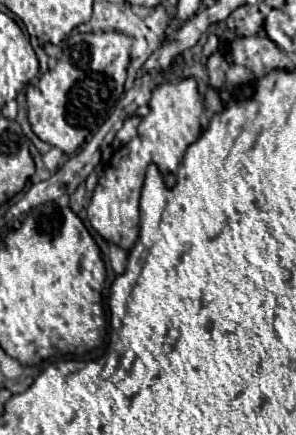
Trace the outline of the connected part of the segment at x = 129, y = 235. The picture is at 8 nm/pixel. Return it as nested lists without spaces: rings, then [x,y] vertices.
[[[183,78],[179,82],[163,82],[153,88],[151,100],[149,100],[149,114],[141,120],[137,128],[137,138],[133,138],[125,148],[115,152],[109,160],[109,166],[105,168],[105,174],[99,178],[87,218],[91,226],[109,242],[129,250],[139,234],[139,194],[145,178],[145,170],[151,162],[159,166],[159,170],[165,174],[167,186],[175,184],[175,172],[177,166],[191,142],[197,140],[201,132],[199,124],[201,116],[201,100],[197,92],[195,80]]]

